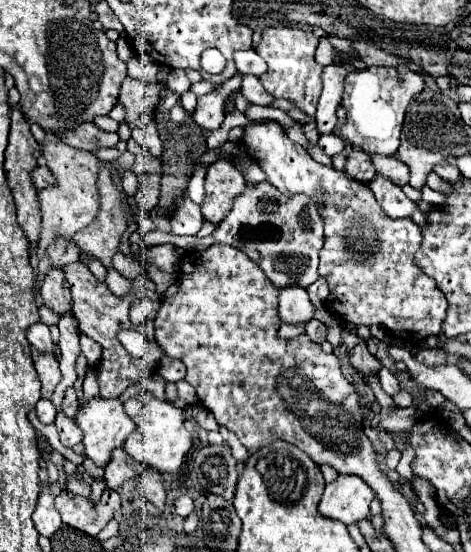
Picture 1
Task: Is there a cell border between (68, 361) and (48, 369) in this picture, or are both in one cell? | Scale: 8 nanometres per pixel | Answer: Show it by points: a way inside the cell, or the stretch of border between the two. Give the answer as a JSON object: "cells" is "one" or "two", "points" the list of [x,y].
{"cells":"two","points":[[50,399],[51,395],[54,393],[54,390],[56,389],[56,386],[59,386],[59,383],[63,378],[62,371],[59,365],[59,360]]}

